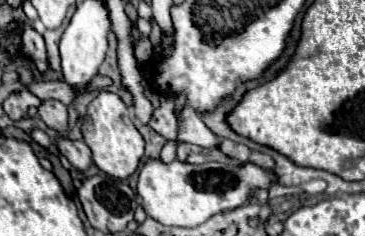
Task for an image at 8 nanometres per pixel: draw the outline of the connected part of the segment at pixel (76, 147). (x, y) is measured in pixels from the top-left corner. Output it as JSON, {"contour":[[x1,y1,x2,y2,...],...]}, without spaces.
{"contour":[[62,136,62,138,56,140,56,144,58,144,60,152,70,160,70,164,72,164,76,170,86,172,86,170,90,168,90,164,92,164,92,152,90,152,90,148,88,148,82,140,70,142,70,140,66,140,66,138]]}

